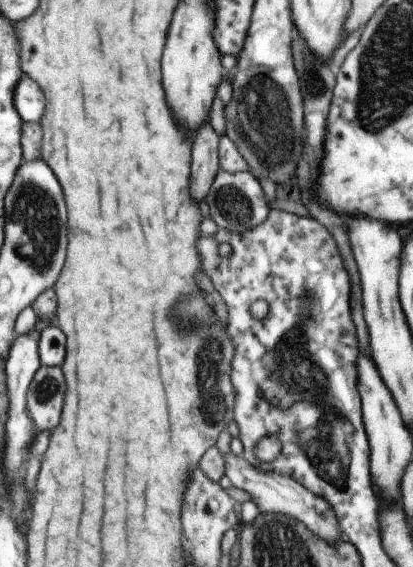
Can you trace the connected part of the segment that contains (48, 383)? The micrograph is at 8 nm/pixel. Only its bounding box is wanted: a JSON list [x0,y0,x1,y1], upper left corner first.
[27,367,65,431]

